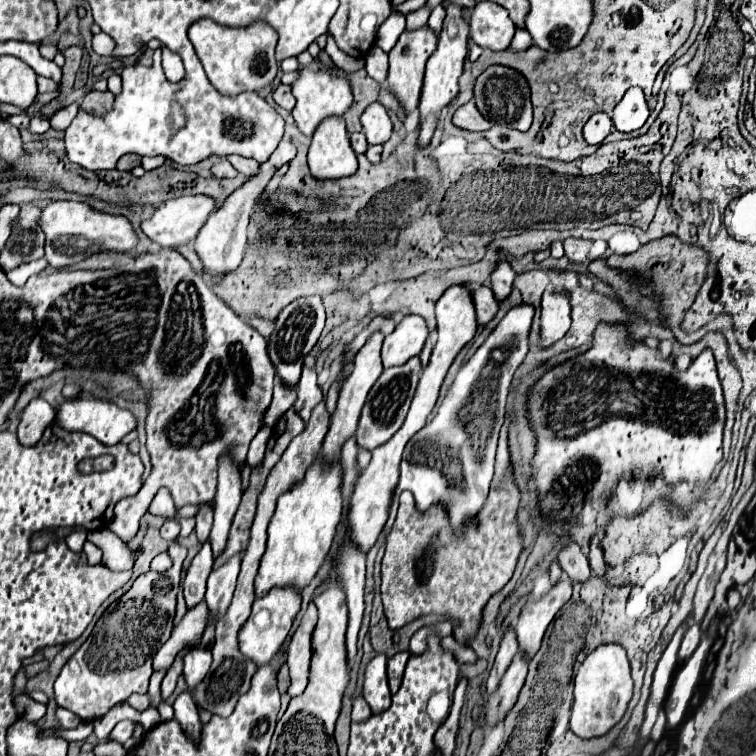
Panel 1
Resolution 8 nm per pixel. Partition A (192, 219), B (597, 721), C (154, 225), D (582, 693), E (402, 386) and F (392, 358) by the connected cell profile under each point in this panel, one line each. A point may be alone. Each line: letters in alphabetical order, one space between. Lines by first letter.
A C
B D
E
F

